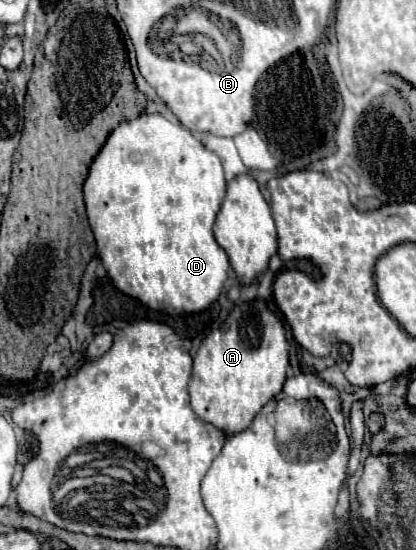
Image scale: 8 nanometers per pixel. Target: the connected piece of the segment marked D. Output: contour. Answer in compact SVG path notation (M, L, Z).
M149 113L121 123L91 163L83 187L97 251L115 287L169 317L199 313L211 307L219 299L229 273L229 259L211 231L225 197L225 185L219 157L207 151L183 125Z

